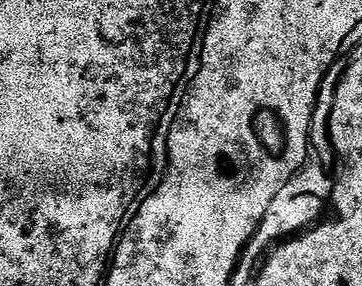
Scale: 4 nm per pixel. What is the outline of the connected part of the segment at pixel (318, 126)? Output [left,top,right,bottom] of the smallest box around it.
[264,88,345,223]

